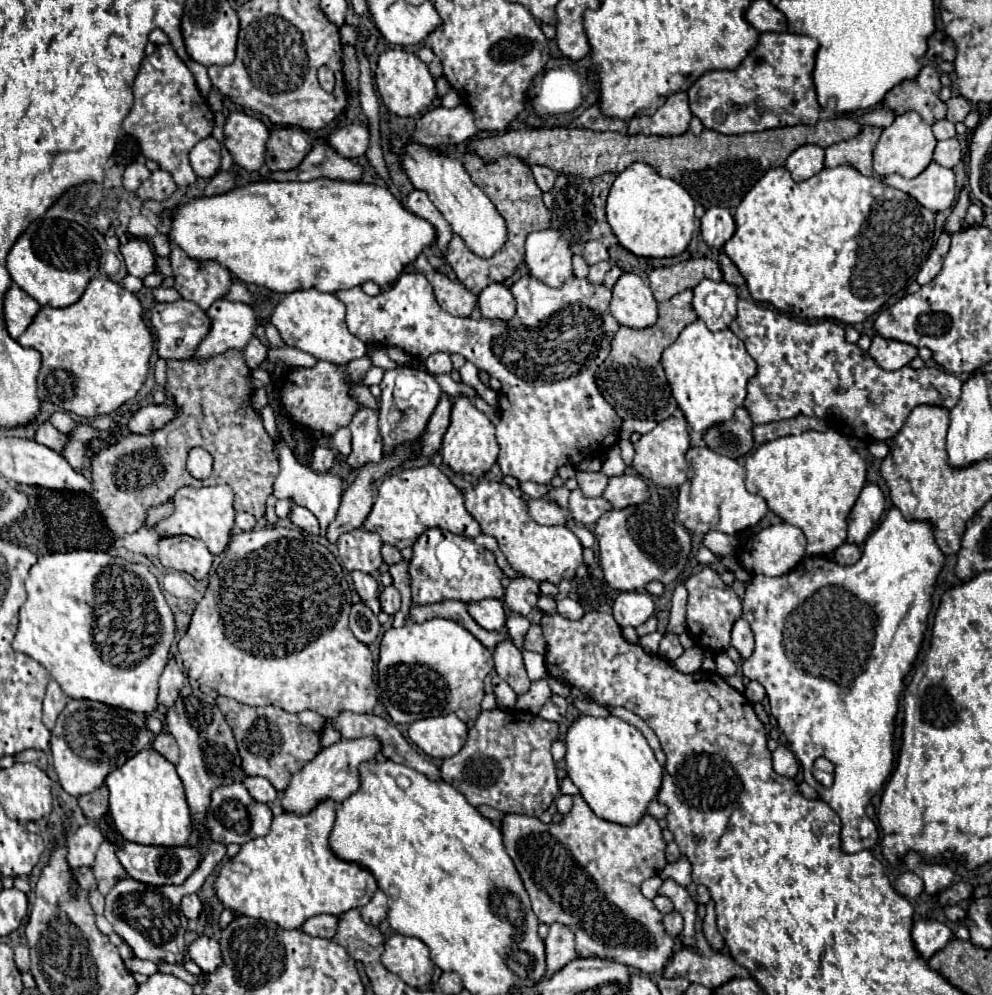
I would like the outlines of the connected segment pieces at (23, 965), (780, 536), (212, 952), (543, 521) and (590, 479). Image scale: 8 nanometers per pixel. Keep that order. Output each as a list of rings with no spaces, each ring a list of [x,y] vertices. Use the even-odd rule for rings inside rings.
[[[17,945],[15,947],[15,963],[21,973],[29,971],[29,947],[27,945]]]
[[[779,523],[759,531],[743,547],[739,559],[749,573],[779,577],[803,561],[805,547],[807,541],[799,527]]]
[[[199,935],[197,939],[193,939],[187,947],[187,955],[207,973],[215,971],[215,967],[221,963],[219,943],[207,935]]]
[[[527,499],[531,517],[539,525],[567,525],[573,521],[571,511],[559,507],[555,501],[545,501],[545,499]]]
[[[601,471],[599,473],[577,473],[577,481],[579,481],[579,487],[581,487],[583,495],[601,497],[603,489],[607,487],[609,477]]]

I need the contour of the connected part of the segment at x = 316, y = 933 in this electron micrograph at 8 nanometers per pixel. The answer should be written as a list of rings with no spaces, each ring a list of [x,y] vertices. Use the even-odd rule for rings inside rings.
[[[315,915],[307,919],[301,929],[313,937],[323,937],[323,939],[333,939],[339,927],[339,917],[335,915]]]

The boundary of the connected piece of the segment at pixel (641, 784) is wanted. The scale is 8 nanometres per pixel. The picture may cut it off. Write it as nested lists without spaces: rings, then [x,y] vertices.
[[[579,715],[567,729],[565,747],[569,779],[579,787],[581,797],[597,817],[619,825],[635,825],[645,815],[645,807],[661,787],[663,767],[635,725],[613,715]]]

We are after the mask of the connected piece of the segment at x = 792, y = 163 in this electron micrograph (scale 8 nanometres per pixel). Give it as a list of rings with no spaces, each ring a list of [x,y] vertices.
[[[801,145],[797,151],[793,151],[785,163],[789,165],[791,177],[795,181],[807,181],[819,171],[823,171],[825,161],[825,149],[819,145]]]

